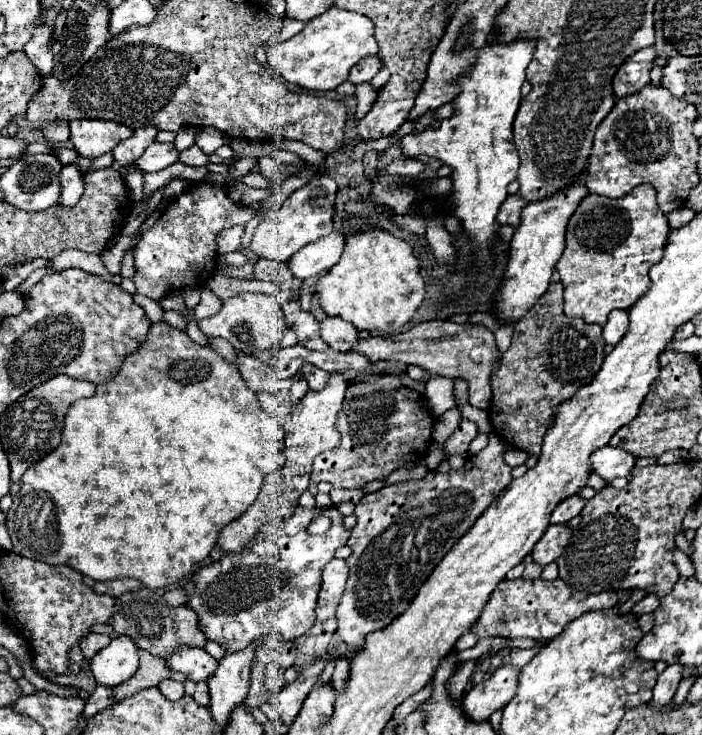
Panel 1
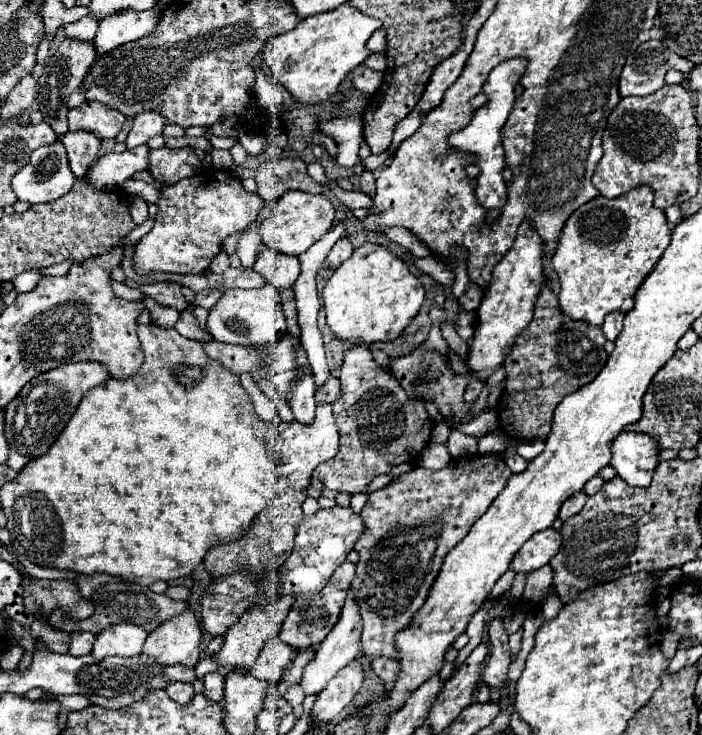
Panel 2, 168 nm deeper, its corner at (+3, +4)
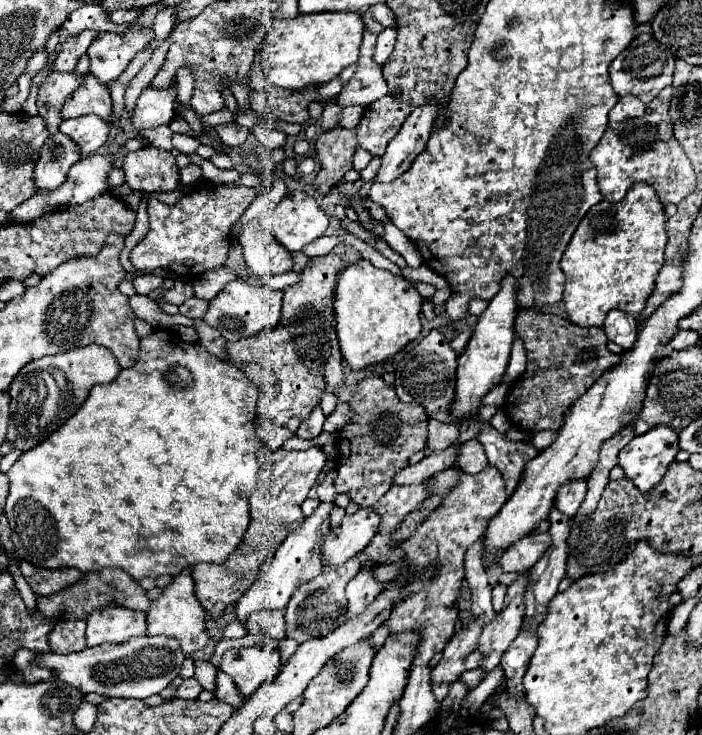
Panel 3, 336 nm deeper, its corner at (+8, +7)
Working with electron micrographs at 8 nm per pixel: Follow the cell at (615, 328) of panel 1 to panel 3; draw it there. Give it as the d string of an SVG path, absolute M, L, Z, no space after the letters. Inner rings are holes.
M612 310L604 320L604 332L608 340L616 342L626 350L636 340L636 318L622 310Z

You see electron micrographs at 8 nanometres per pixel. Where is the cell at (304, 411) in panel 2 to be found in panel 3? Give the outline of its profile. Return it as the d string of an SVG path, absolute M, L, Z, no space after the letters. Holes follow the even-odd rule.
M314 406L310 410L310 416L300 422L300 426L296 430L296 436L312 440L312 438L316 438L322 432L322 424L324 424L324 412L322 412L322 408Z

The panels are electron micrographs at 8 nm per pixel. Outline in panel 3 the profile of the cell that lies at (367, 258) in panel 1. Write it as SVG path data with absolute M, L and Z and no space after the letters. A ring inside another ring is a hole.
M356 260L338 274L334 296L336 336L342 358L352 370L382 362L400 352L420 330L422 296L402 276L392 276L388 270L378 270L368 260Z

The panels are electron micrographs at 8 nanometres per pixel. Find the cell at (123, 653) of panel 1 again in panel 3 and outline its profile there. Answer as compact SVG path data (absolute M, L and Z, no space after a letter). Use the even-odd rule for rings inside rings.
M106 608L96 610L88 616L86 642L88 646L98 644L124 644L134 636L146 634L146 614L128 608Z

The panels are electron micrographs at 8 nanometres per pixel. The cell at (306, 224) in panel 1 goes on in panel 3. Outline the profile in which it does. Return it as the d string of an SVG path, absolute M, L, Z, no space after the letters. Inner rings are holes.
M292 190L288 192L282 202L272 210L272 214L260 222L262 228L270 234L276 236L276 240L288 248L290 252L302 250L306 244L310 244L312 240L316 240L318 236L322 236L328 228L328 216L326 212L318 206L318 202L304 190Z

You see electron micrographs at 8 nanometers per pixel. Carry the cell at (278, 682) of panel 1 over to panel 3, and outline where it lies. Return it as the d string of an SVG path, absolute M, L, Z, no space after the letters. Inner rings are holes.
M256 612L256 616L248 618L246 624L248 634L266 634L272 642L280 642L286 638L284 628L284 612Z

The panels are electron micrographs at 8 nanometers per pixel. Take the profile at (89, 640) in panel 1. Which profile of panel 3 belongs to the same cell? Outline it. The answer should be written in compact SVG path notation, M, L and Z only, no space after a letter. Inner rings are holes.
M58 620L48 634L48 646L56 654L80 652L86 648L86 620Z

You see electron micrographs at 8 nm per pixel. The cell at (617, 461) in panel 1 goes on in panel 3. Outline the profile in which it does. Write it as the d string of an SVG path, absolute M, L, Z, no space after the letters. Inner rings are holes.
M656 426L642 436L634 436L620 450L618 464L640 492L648 492L662 480L676 452L678 434L668 426Z

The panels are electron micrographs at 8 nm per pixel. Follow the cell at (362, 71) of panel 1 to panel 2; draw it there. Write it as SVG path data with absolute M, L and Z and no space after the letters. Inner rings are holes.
M357 67L353 71L353 85L361 93L373 95L381 87L381 83L383 83L383 75L379 75L377 71L373 71L369 67Z

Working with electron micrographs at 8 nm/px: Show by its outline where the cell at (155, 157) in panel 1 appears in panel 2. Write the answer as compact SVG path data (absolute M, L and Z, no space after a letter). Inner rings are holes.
M147 145L135 147L133 151L125 149L123 153L107 153L89 167L85 179L89 179L93 187L113 191L115 187L121 187L133 173L145 171L147 161L149 161Z

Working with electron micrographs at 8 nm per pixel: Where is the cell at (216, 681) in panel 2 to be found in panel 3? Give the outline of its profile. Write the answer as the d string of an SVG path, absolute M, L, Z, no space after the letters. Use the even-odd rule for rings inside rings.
M218 670L216 674L216 690L214 690L214 696L226 704L232 704L234 708L240 708L242 706L242 700L240 700L240 694L236 692L236 684L232 684L232 678L228 674L224 674L222 670Z

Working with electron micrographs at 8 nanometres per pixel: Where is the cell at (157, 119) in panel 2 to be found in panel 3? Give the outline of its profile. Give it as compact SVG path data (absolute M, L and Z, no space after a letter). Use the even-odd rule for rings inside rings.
M176 86L168 90L146 88L140 94L136 102L136 110L132 114L134 128L144 130L144 128L156 128L160 124L168 124L174 118L174 98L176 98Z

